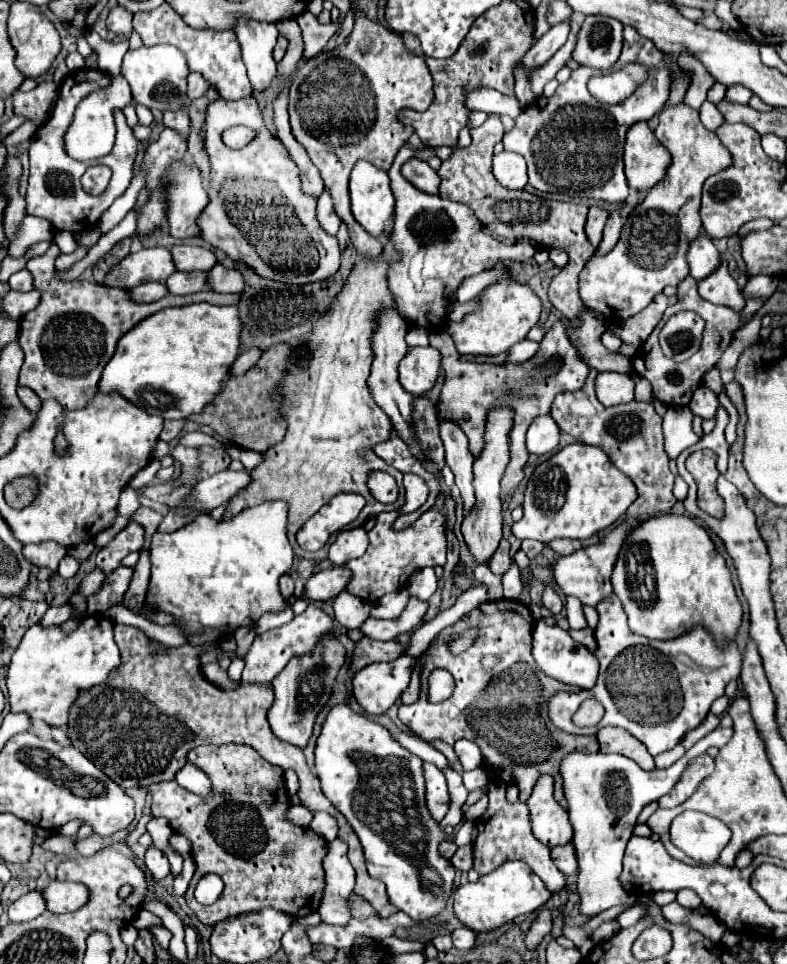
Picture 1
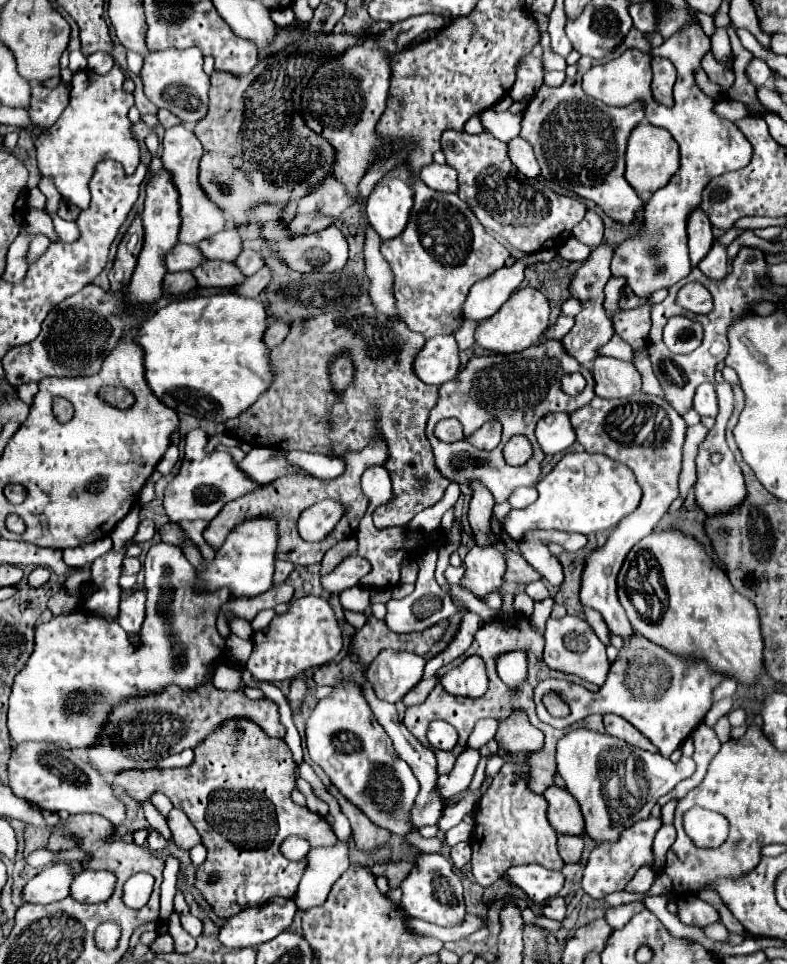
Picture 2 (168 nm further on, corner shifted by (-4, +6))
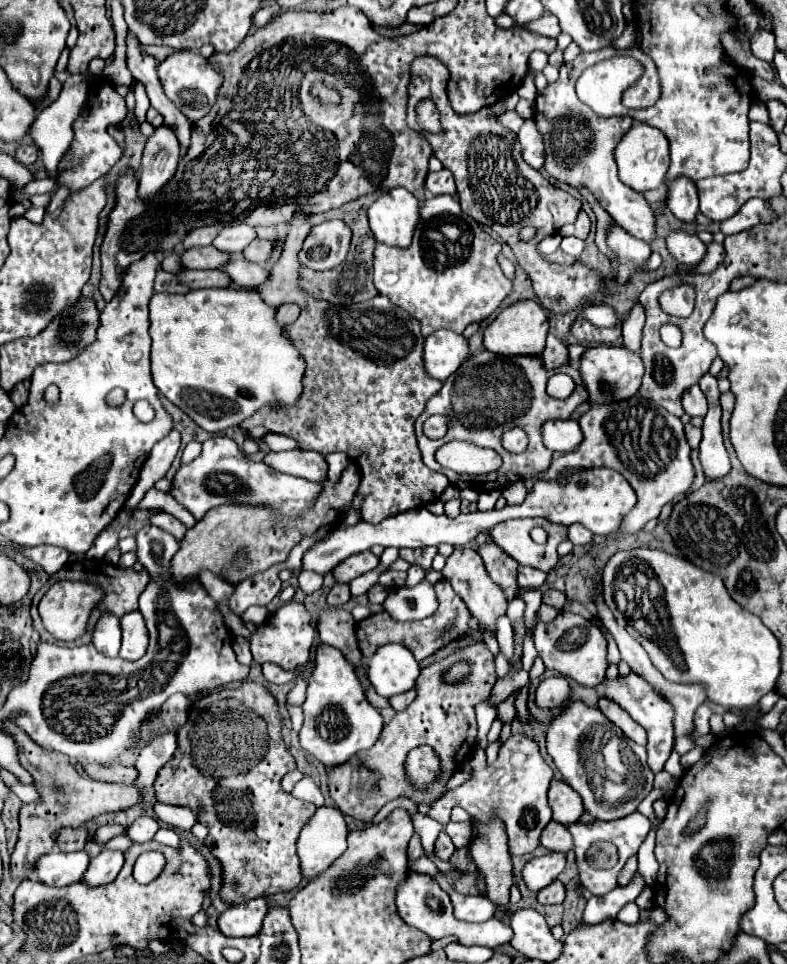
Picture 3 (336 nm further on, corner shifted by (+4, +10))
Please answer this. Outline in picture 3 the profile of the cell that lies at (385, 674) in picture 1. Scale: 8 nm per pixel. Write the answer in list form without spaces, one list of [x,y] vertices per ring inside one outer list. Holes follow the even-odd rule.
[[[386,644],[368,660],[368,678],[384,698],[412,690],[418,674],[418,662],[402,644]]]

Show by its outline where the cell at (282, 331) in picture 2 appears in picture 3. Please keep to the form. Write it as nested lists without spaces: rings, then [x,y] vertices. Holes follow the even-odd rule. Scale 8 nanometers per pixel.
[[[282,304],[282,306],[278,308],[278,320],[280,320],[282,324],[292,324],[298,316],[300,316],[298,304]]]

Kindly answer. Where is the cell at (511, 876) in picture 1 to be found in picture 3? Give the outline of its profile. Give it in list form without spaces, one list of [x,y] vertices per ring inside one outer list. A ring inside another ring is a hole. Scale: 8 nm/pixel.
[[[552,852],[540,858],[532,858],[524,868],[524,882],[528,890],[540,892],[550,882],[556,880],[556,876],[566,866],[566,854],[564,852]]]

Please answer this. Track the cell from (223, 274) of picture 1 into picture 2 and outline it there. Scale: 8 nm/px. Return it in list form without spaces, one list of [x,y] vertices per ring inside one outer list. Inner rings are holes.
[[[242,250],[238,260],[234,260],[234,264],[240,268],[240,272],[244,276],[252,276],[252,274],[256,274],[264,266],[262,256],[258,252],[254,252],[254,250]]]

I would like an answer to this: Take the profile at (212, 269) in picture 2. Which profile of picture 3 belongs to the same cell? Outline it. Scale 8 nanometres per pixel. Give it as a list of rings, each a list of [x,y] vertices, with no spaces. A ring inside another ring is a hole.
[[[236,254],[230,264],[222,268],[238,286],[260,286],[270,278],[270,272],[254,262],[248,262],[242,254]]]

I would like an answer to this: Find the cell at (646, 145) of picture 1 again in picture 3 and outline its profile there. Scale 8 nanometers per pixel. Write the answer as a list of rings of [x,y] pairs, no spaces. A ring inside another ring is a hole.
[[[636,122],[618,142],[616,150],[614,150],[614,158],[618,164],[618,176],[620,180],[630,186],[636,192],[644,192],[644,190],[656,190],[662,188],[666,184],[666,172],[670,166],[670,156],[668,156],[668,140],[666,136],[642,122]]]

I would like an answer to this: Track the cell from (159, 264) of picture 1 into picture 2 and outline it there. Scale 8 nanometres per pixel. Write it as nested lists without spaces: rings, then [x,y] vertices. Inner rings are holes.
[[[176,244],[166,256],[164,256],[164,266],[168,272],[184,272],[184,270],[194,270],[204,256],[200,254],[198,246],[190,244]]]

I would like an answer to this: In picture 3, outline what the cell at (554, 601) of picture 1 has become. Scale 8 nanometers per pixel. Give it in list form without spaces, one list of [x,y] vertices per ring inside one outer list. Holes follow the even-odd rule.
[[[524,518],[524,520],[504,520],[490,528],[490,538],[498,544],[508,556],[512,556],[522,566],[532,566],[542,572],[550,572],[558,562],[557,547],[566,540],[566,526],[550,524],[542,518]],[[542,526],[548,532],[546,544],[536,544],[530,538],[530,530]]]

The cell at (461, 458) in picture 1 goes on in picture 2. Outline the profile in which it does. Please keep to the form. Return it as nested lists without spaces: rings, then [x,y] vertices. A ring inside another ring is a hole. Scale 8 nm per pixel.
[[[474,480],[470,482],[472,488],[472,500],[468,506],[468,524],[474,532],[474,540],[476,544],[488,546],[494,544],[500,552],[504,552],[504,542],[500,538],[496,538],[496,534],[490,528],[490,518],[492,518],[492,510],[494,510],[494,498],[490,496],[490,492],[484,488],[482,482]]]

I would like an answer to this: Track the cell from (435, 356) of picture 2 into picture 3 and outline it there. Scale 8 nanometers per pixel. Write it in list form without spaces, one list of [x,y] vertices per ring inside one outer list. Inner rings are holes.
[[[436,330],[424,342],[424,366],[436,380],[446,380],[468,358],[468,340],[450,330]]]

